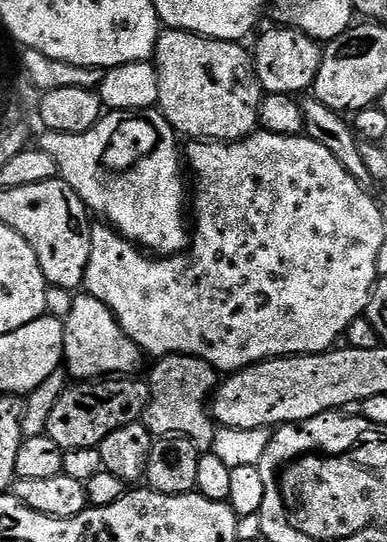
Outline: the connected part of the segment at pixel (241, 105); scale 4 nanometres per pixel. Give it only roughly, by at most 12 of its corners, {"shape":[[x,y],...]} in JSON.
{"shape":[[164,29],[158,109],[192,141],[257,130],[249,48]]}

